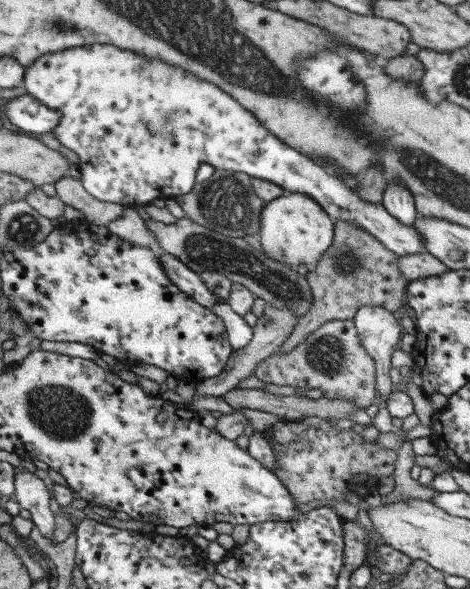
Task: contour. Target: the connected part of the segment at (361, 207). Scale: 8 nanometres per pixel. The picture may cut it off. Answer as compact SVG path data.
M90 44L90 46L82 46L82 48L68 48L62 52L50 52L46 56L40 56L30 68L25 68L24 80L22 85L26 88L29 96L46 105L48 109L62 112L62 116L58 124L51 130L60 144L66 146L78 154L80 160L78 165L80 174L80 183L94 197L102 202L118 203L123 206L145 206L150 204L154 198L166 198L167 194L175 197L176 195L188 194L195 185L196 173L201 164L209 164L215 170L231 171L234 173L244 173L249 178L262 179L270 183L277 184L282 187L287 193L301 192L310 198L313 198L331 218L351 222L358 228L369 232L375 236L388 250L395 252L396 255L406 256L418 254L426 251L423 236L420 236L413 225L402 224L397 218L394 218L381 203L369 203L363 201L356 193L351 191L339 178L330 174L328 170L314 164L310 158L298 154L294 148L290 148L288 144L284 144L282 140L278 140L274 134L270 134L265 126L255 118L252 112L248 112L246 108L242 108L230 94L222 92L218 86L198 80L196 76L188 74L186 70L182 72L182 68L174 68L162 60L146 60L144 56L138 56L136 52L130 50L120 50L116 46L108 46L108 44Z

